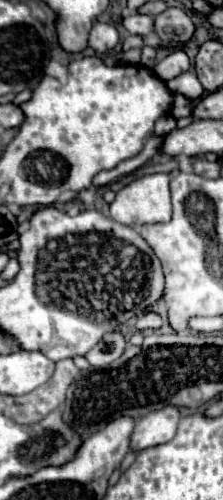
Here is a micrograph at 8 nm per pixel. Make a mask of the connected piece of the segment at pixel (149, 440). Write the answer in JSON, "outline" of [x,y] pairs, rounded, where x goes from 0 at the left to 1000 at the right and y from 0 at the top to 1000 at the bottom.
{"outline":[[[744,810],[709,822],[637,834],[592,866],[592,898],[637,902],[655,894],[726,890],[789,870],[789,854],[807,842],[807,822],[780,810]]]}

